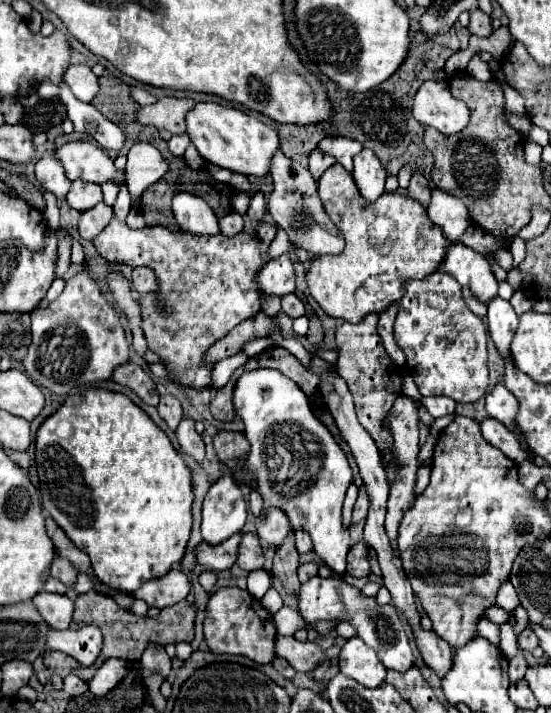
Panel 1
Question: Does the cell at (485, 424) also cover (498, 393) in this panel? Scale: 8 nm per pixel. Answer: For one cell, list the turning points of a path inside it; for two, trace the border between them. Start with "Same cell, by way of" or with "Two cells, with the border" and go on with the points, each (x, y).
Two cells, with the border (489, 416), (501, 421), (517, 436), (520, 445), (528, 453), (528, 460)

